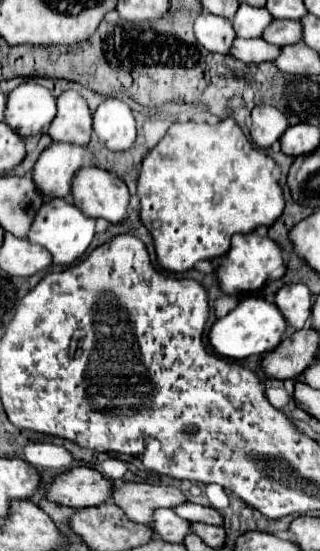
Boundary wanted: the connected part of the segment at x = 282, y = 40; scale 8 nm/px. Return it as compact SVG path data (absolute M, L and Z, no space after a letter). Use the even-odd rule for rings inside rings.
M272 20L264 30L262 38L274 46L300 42L300 22L298 20Z

